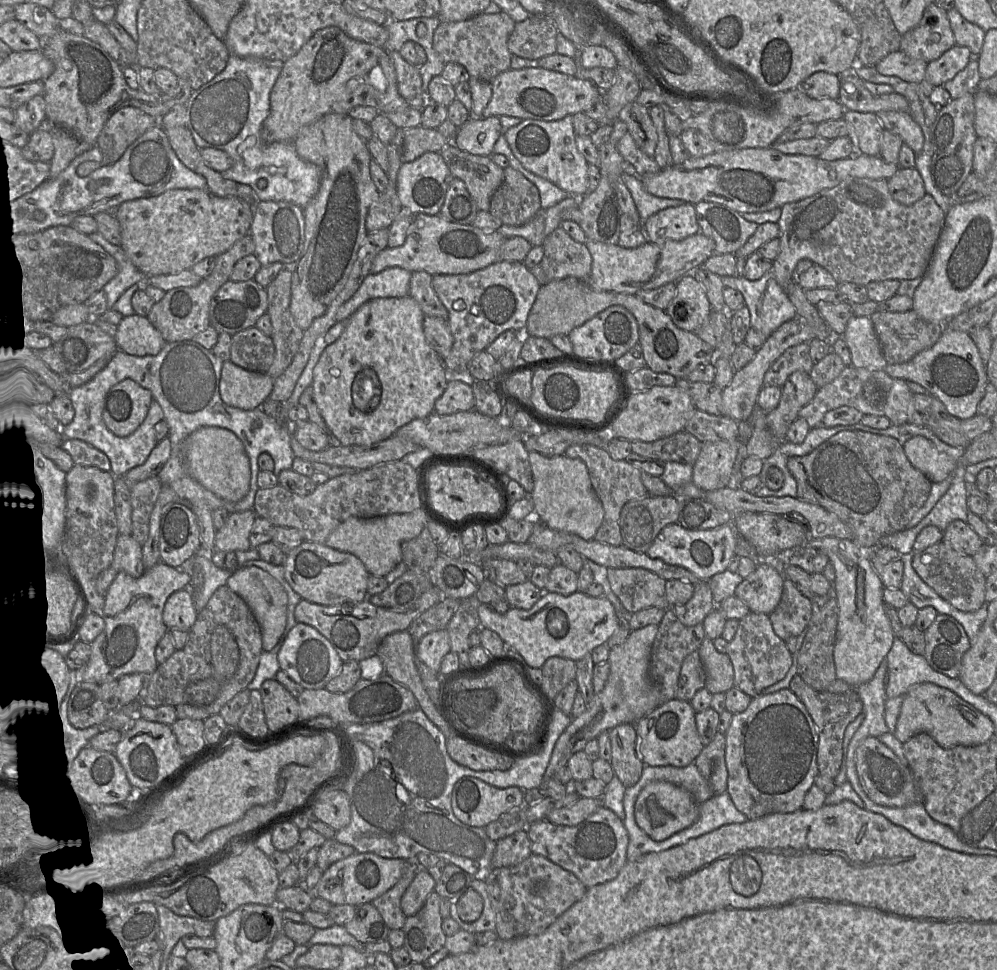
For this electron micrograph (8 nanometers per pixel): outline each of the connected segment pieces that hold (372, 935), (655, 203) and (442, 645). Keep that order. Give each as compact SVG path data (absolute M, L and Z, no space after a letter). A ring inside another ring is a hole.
M372 902L355 907L354 916L344 925L345 929L362 944L387 940L391 929Z
M623 173L622 179L634 200L640 216L641 225L639 227L642 227L642 229L645 221L651 215L668 207L680 206L686 203L681 199L662 198L650 194L645 189L640 176L632 176Z
M447 629L429 632L415 645L416 657L433 672L439 673L443 657L451 651Z

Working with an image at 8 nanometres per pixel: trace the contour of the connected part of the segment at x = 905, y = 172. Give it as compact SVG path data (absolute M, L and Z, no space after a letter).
M899 168L887 182L893 199L906 206L914 204L926 194L922 176L916 168Z

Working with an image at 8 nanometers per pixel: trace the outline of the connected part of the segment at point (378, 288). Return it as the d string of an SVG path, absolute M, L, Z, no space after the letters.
M390 267L379 273L369 273L357 291L338 307L336 319L348 320L362 304L372 299L408 295L411 274L410 271L401 267Z

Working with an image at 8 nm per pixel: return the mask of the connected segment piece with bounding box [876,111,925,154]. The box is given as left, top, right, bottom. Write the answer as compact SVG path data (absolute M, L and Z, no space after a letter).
M880 111L876 113L884 129L901 137L915 154L923 149L924 133L909 112Z

